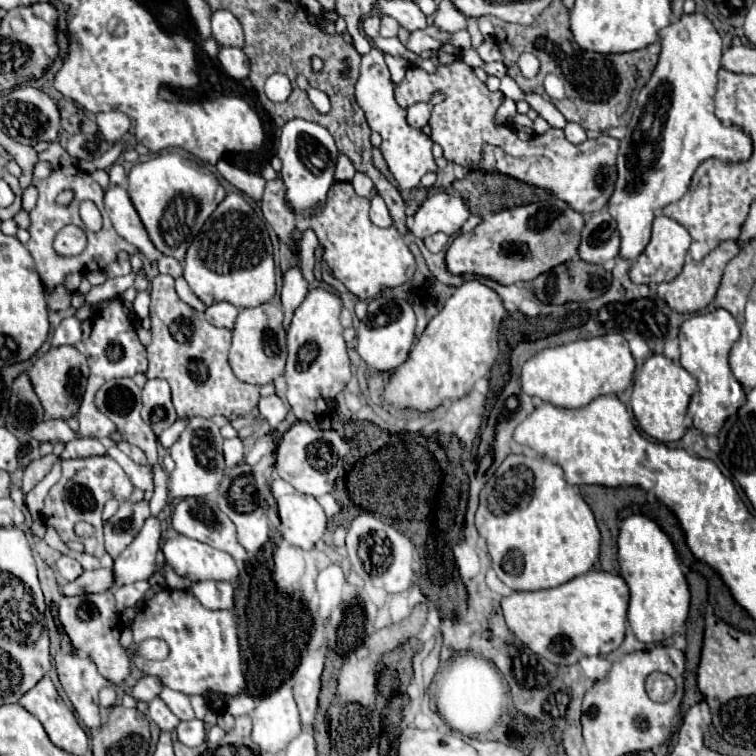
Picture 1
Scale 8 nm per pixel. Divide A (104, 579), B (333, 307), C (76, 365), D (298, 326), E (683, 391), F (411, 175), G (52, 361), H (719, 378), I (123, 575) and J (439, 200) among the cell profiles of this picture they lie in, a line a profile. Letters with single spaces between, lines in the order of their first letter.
A
B D
C G
E
F
H
I
J

